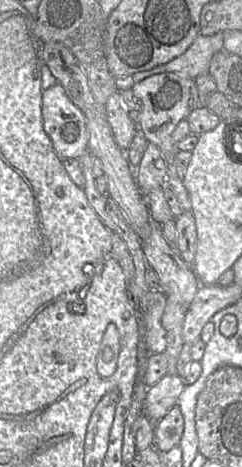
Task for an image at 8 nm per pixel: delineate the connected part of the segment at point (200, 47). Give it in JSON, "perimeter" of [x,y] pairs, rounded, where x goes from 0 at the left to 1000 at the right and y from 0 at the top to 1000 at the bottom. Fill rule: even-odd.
{"perimeter":[[[921,71],[847,77],[822,73],[781,103],[707,131],[649,141],[649,158],[715,154],[806,169],[835,156],[860,156],[876,122],[921,105]]]}

